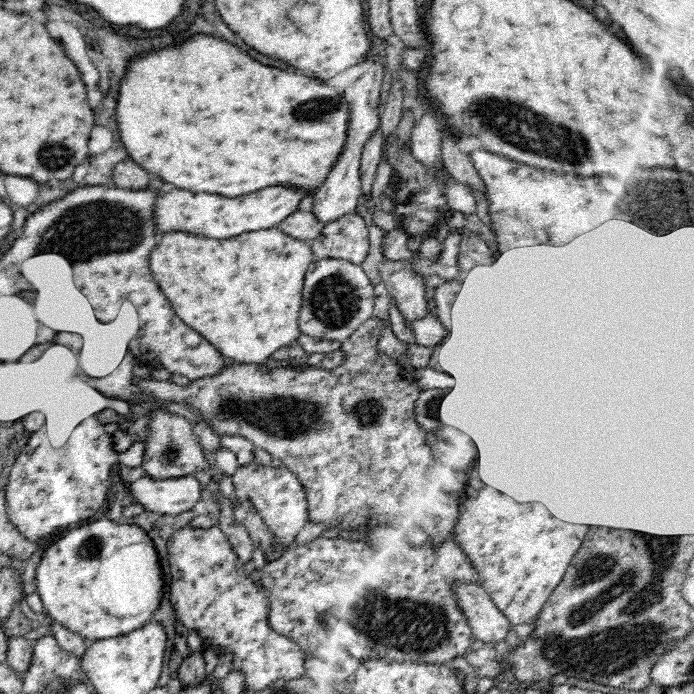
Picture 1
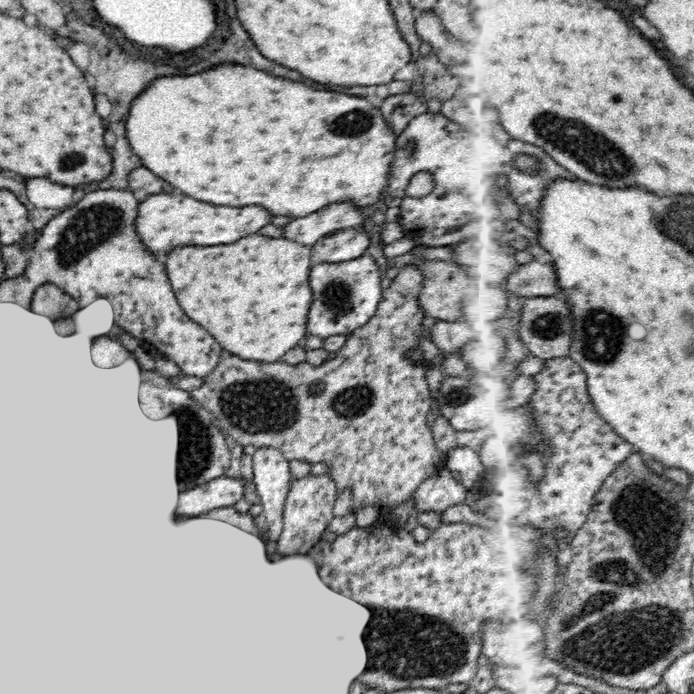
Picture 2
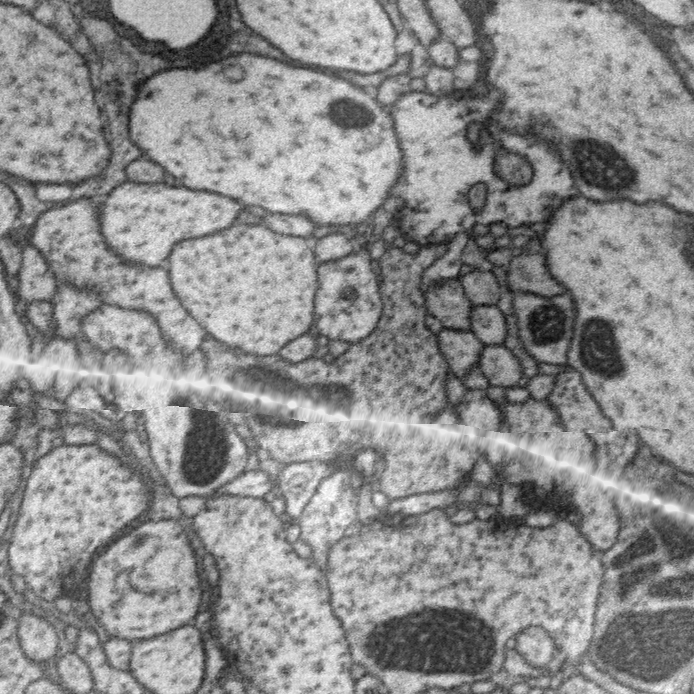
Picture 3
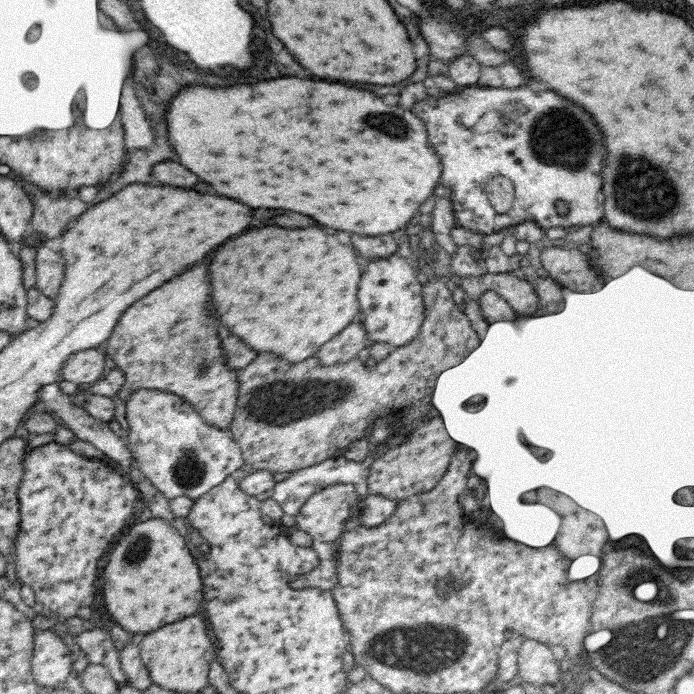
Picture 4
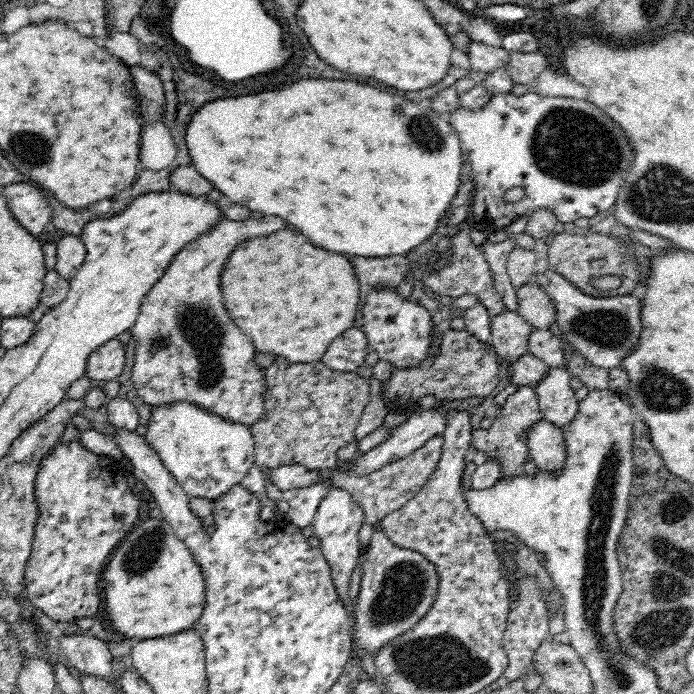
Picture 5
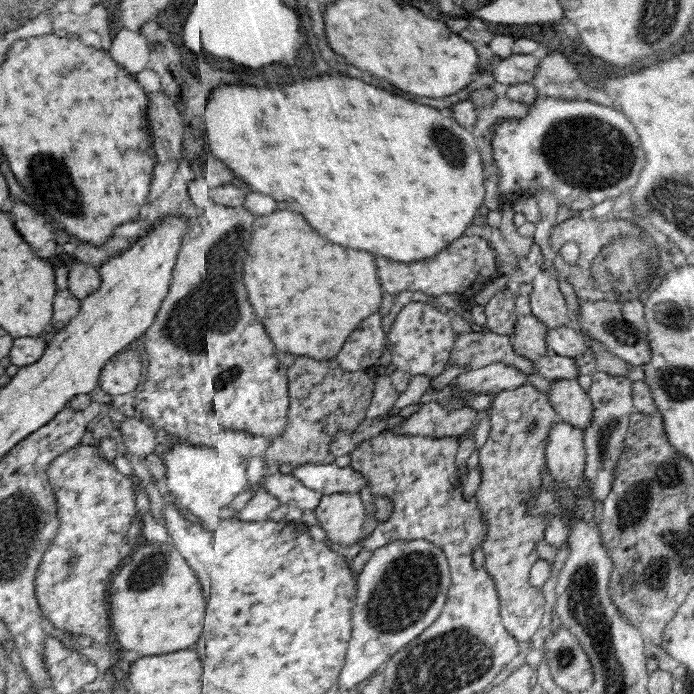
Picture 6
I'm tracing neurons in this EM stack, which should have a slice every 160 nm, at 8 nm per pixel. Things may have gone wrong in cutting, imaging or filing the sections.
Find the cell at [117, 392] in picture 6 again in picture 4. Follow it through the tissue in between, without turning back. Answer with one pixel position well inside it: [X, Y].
[86, 367]

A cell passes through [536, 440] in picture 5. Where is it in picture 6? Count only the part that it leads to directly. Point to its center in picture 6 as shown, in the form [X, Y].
[565, 455]

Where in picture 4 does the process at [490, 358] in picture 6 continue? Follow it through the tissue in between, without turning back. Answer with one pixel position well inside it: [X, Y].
[290, 419]

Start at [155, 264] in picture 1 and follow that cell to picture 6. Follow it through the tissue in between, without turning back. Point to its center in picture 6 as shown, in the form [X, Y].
[311, 296]

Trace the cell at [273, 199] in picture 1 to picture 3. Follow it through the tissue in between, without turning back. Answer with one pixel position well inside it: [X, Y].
[142, 223]

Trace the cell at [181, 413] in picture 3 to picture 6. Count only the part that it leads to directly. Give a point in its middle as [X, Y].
[211, 483]

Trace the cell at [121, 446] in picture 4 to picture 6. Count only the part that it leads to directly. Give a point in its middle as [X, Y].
[275, 628]

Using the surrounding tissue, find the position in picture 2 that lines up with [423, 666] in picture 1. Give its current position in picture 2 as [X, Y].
[418, 682]

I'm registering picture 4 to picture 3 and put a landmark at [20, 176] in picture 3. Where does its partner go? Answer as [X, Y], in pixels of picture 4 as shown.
[25, 171]

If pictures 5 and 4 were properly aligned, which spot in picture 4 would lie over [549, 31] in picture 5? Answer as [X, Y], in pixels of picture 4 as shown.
[541, 26]

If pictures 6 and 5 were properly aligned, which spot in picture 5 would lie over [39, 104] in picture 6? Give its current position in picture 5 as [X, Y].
[45, 97]

